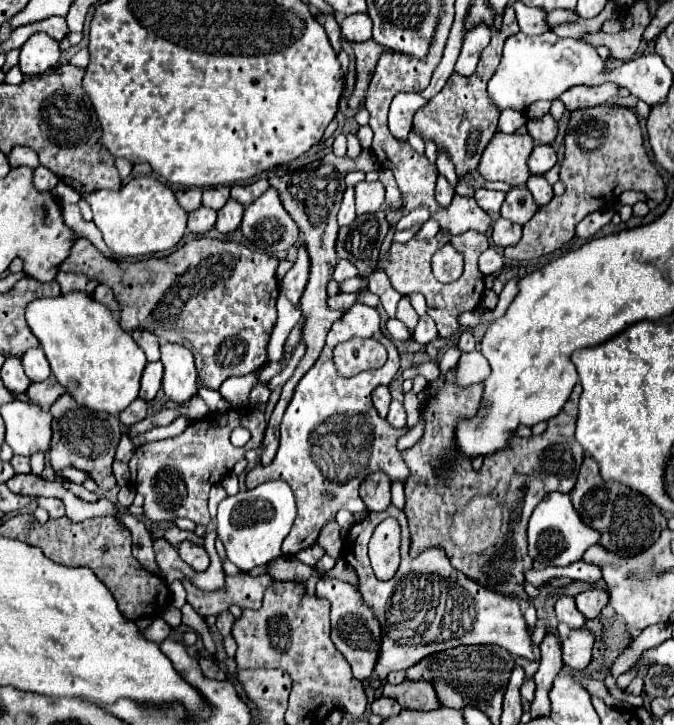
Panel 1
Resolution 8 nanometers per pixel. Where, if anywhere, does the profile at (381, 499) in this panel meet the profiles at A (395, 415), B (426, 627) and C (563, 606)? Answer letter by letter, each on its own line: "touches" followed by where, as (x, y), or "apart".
A: apart
B: touches (380, 511)
C: apart

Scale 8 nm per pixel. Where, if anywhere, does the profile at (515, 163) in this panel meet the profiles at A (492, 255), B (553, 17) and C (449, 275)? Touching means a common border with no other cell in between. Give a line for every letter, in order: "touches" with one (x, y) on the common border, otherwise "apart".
A: apart
B: apart
C: apart

